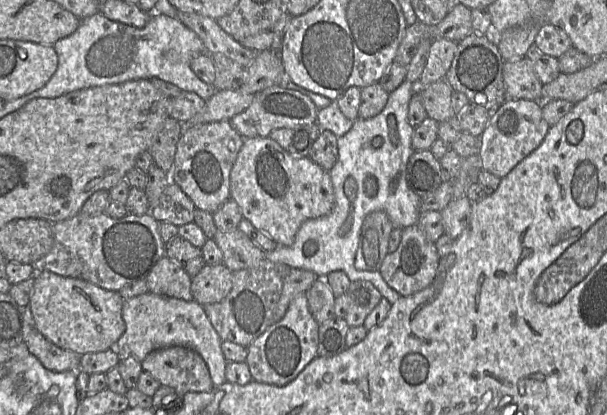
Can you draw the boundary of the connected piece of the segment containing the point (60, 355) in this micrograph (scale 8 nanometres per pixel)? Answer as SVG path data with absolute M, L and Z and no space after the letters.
M29 307L25 309L24 343L29 353L38 358L46 369L54 372L81 370L80 355L56 346L34 327Z

